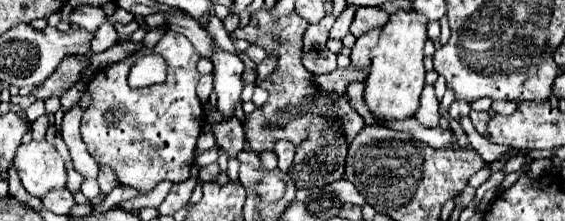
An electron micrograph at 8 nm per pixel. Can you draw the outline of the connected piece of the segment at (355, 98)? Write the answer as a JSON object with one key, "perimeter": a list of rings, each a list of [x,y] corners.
{"perimeter":[[[350,82],[350,86],[346,86],[346,92],[350,106],[364,118],[366,126],[378,124],[374,122],[374,114],[370,114],[370,110],[366,110],[366,102],[362,102],[362,94],[364,94],[364,82]]]}

